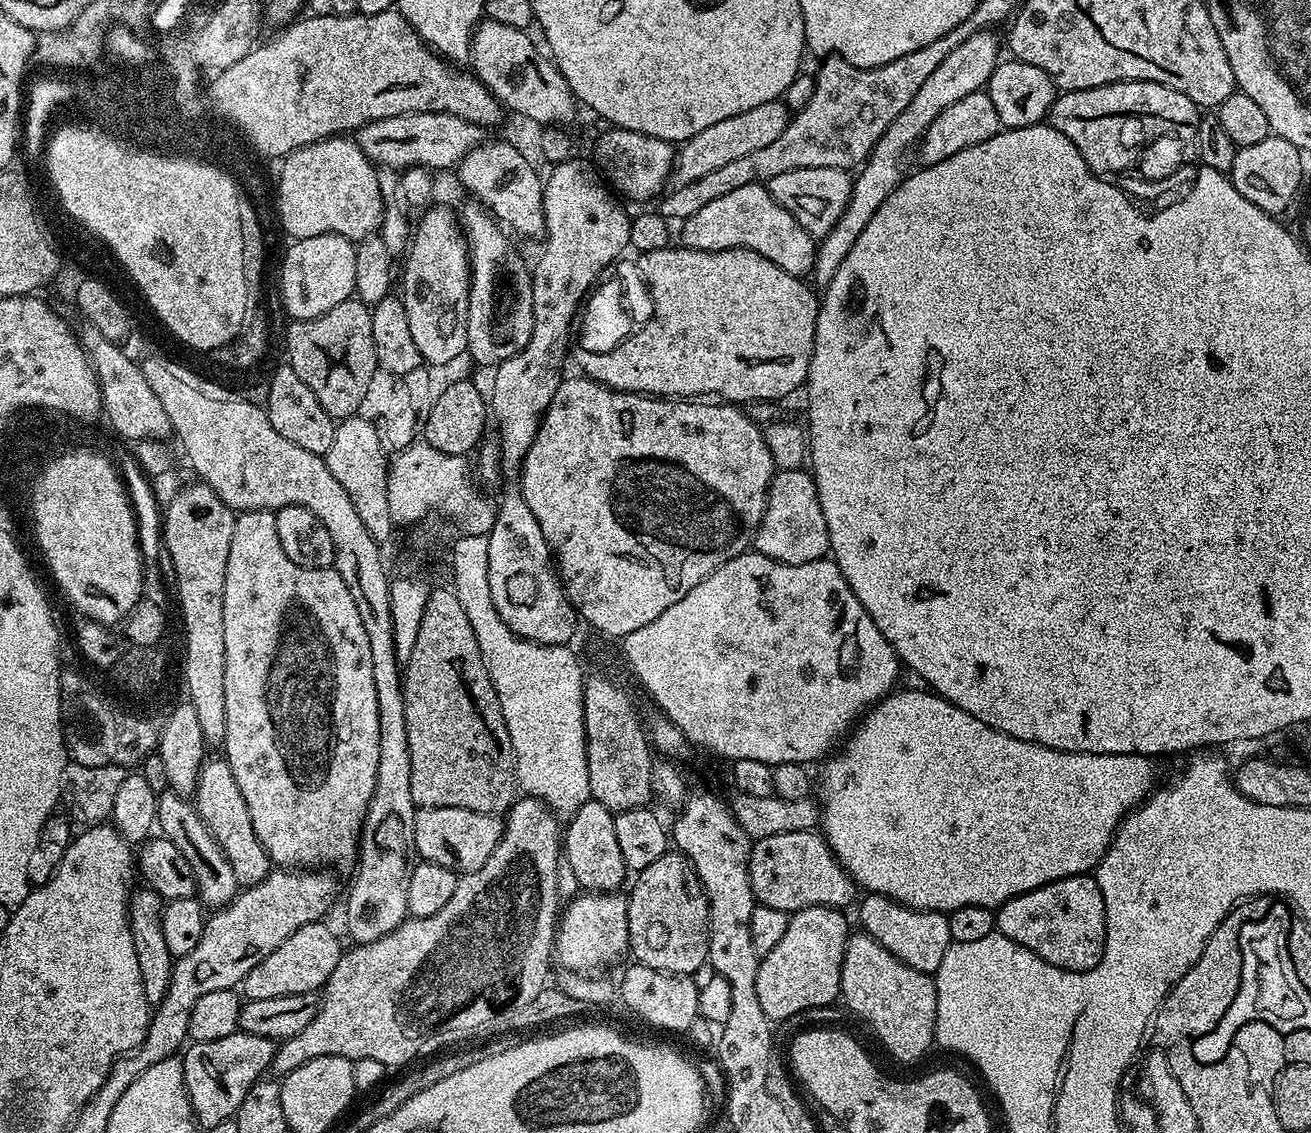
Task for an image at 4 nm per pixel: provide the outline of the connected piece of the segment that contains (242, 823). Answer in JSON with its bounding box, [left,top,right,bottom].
[194,759,274,885]

